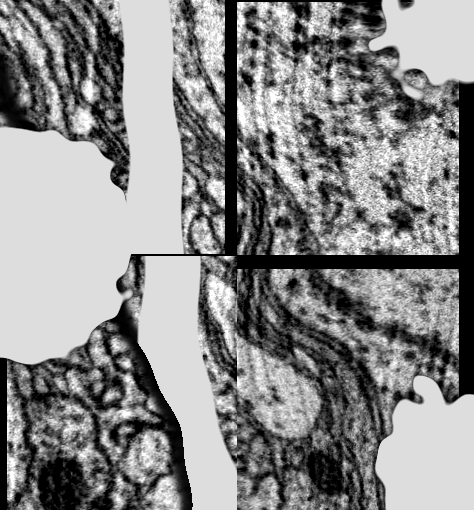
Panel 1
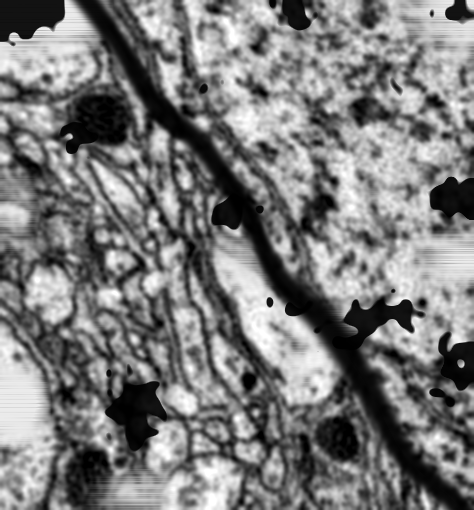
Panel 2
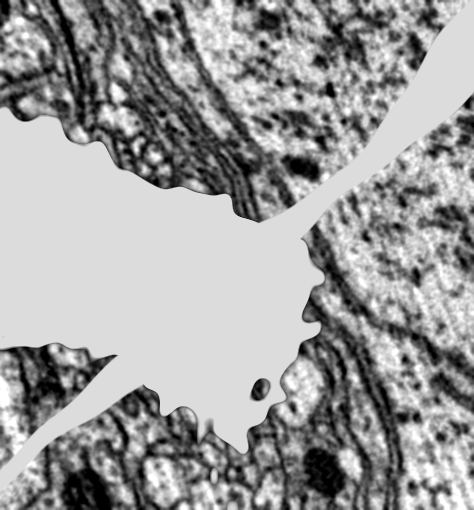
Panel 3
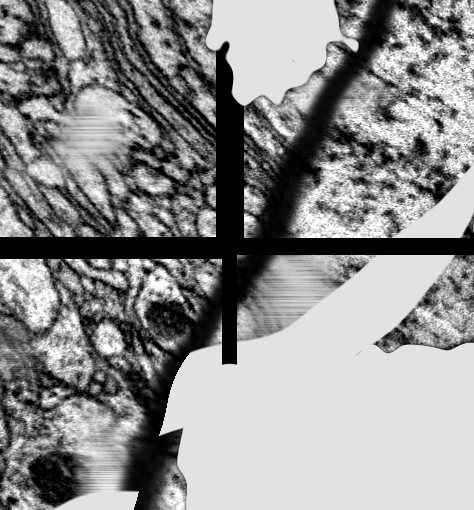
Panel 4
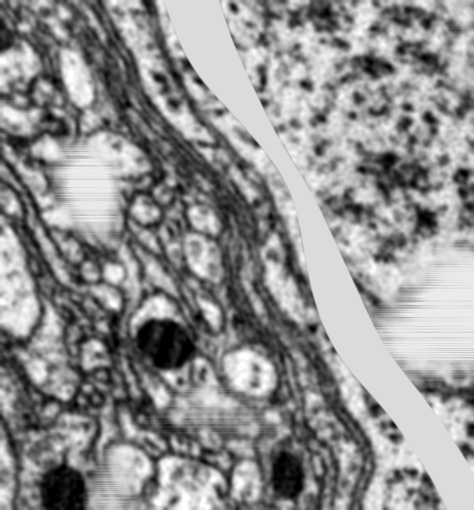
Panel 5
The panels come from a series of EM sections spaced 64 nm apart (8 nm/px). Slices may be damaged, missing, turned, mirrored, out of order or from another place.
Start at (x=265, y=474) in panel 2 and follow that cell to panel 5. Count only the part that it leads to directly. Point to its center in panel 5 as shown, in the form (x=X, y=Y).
(x=246, y=484)

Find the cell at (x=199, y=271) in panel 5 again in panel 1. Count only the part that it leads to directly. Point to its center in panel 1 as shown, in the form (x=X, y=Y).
(x=202, y=239)

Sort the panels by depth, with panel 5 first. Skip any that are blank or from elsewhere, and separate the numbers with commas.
5, 4, 3, 1, 2

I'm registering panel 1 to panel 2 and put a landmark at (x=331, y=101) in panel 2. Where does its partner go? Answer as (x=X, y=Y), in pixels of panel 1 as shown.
(x=331, y=90)

